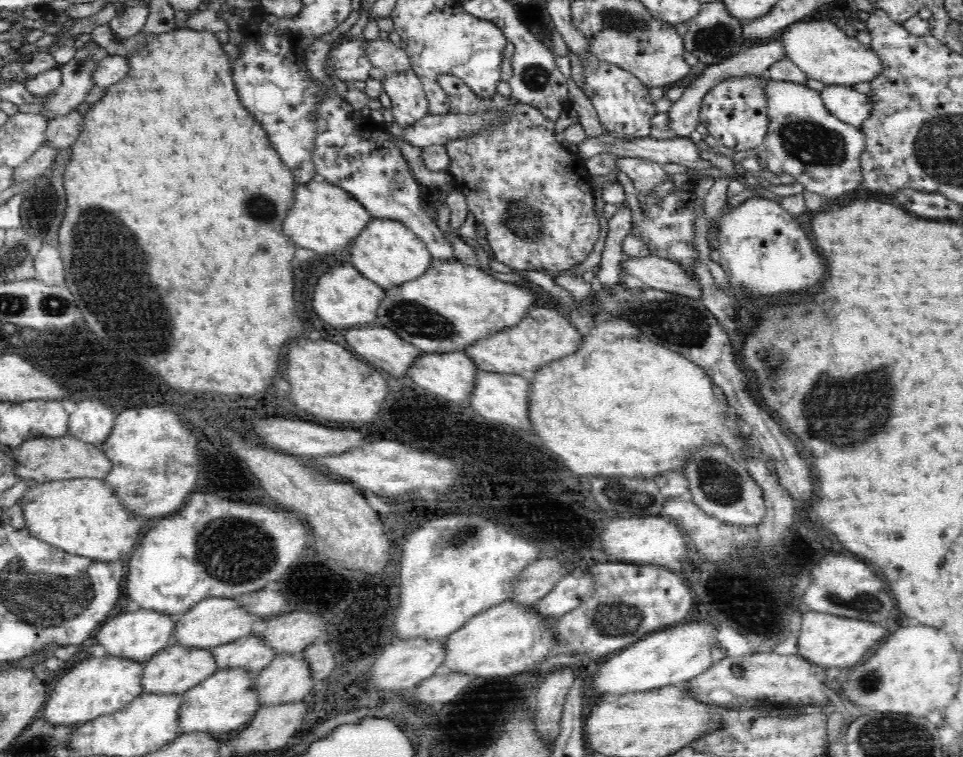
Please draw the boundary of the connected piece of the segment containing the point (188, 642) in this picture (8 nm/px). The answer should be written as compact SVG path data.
M209 598L201 600L189 607L184 614L174 619L170 643L178 645L182 649L202 649L210 651L213 648L227 645L243 636L250 635L255 619L252 615L246 615L236 599Z

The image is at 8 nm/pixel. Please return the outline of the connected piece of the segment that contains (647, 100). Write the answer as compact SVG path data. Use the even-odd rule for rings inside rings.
M592 59L589 63L584 61L582 64L585 70L585 93L592 99L600 122L609 134L650 137L652 120L658 115L656 100L650 96L650 86L646 86L632 72L600 59Z

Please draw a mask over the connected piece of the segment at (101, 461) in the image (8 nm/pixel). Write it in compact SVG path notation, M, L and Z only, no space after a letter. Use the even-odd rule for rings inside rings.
M69 434L28 439L12 450L11 457L14 459L15 476L37 483L78 477L102 479L110 467L108 458L96 445L82 442Z

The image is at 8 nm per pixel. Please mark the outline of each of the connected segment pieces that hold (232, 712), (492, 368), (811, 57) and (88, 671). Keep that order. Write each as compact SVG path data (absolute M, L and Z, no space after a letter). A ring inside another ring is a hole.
M217 670L181 697L180 709L177 711L177 732L185 736L210 733L216 737L216 734L248 726L258 710L253 682L254 678L250 678L244 670Z
M537 307L531 310L530 317L515 329L504 330L502 334L480 341L465 350L480 370L513 376L533 377L547 366L571 357L583 348L583 336L569 321L561 309Z
M833 19L798 21L779 33L779 36L784 41L787 58L793 60L808 78L827 85L853 87L862 82L871 83L887 69L883 55L879 54L874 46L865 46L856 37L847 36L844 29L839 28Z
M107 656L101 658L90 658L78 664L72 672L62 676L54 688L50 688L48 699L45 701L40 718L52 727L64 727L73 730L85 722L115 714L136 697L141 691L142 666Z

